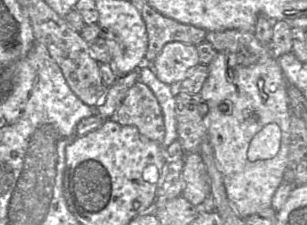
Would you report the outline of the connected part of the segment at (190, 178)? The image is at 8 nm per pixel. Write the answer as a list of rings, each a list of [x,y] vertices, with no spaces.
[[[200,154],[185,155],[182,180],[181,195],[194,206],[199,206],[210,195],[210,182]]]

